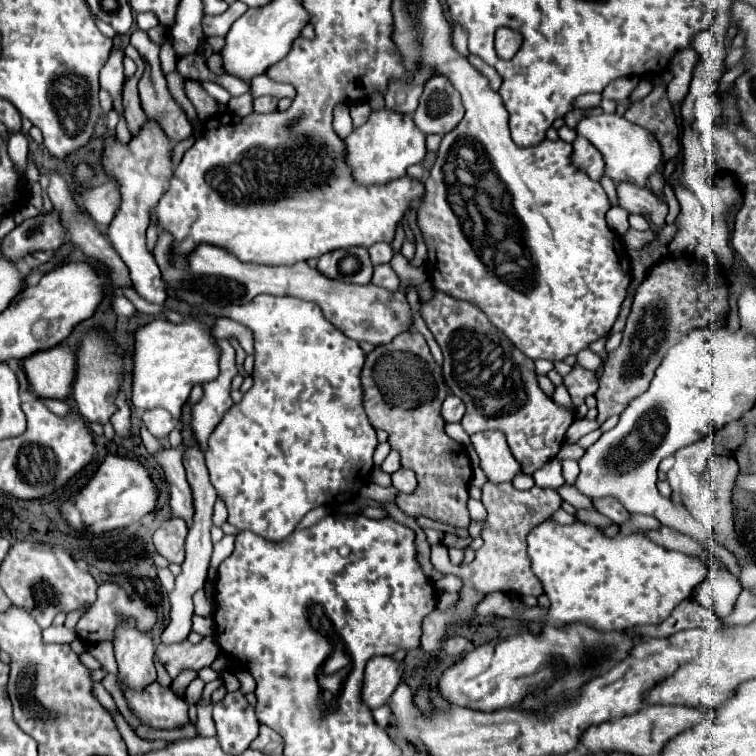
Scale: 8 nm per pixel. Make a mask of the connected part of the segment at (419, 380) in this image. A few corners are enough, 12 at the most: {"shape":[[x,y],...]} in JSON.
{"shape":[[418,332],[366,354],[364,410],[418,476],[412,518],[466,528],[472,464]]}

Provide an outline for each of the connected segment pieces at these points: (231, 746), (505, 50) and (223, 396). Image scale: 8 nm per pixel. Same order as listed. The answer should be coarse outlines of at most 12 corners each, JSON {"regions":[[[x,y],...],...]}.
{"regions":[[[240,690],[214,704],[222,750],[244,752],[258,736],[254,708]],[[501,27],[495,36],[498,56],[509,60],[522,45],[522,36]],[[228,340],[220,348],[220,374],[206,382],[192,406],[192,432],[202,448],[232,406],[230,382],[238,374]]]}

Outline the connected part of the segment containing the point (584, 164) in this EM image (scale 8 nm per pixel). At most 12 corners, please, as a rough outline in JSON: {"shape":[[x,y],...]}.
{"shape":[[584,138],[572,142],[572,162],[592,180],[604,174],[602,154]]}

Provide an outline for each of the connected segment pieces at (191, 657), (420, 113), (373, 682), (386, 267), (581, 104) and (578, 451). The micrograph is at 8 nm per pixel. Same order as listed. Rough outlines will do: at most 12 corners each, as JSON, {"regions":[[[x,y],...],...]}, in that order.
{"regions":[[[212,636],[198,644],[158,644],[170,678],[198,672],[218,658]],[[432,76],[414,122],[446,134],[464,118],[458,90]],[[372,658],[364,670],[362,702],[384,706],[400,684],[400,664]],[[390,264],[374,266],[372,282],[398,290],[400,278]],[[584,94],[576,100],[576,108],[600,106],[600,94]],[[564,444],[558,460],[578,462],[584,450],[576,444]]]}

